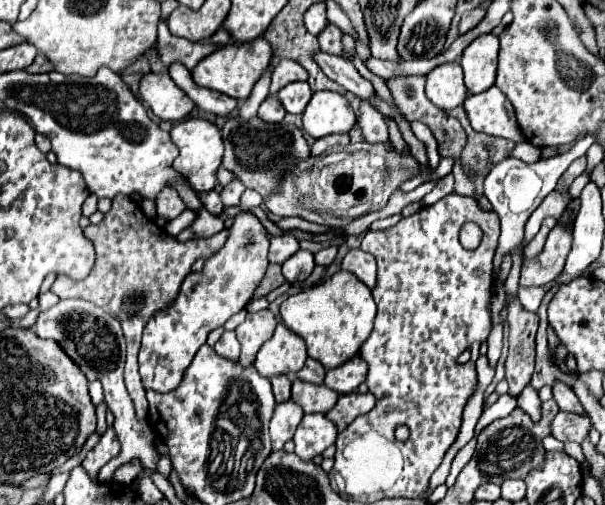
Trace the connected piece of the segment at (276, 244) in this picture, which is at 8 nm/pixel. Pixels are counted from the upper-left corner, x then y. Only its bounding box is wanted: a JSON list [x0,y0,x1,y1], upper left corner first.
[268,235,298,265]

